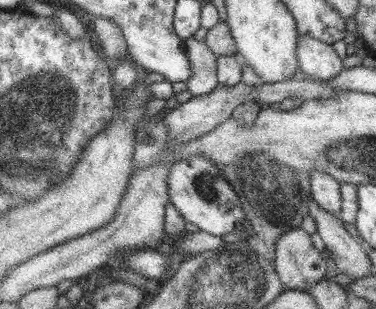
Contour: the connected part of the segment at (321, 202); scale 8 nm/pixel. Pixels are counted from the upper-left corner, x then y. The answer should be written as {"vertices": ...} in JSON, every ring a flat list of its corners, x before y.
{"vertices":[[323,171,310,172,310,194,321,209,337,215,341,208,340,182]]}

